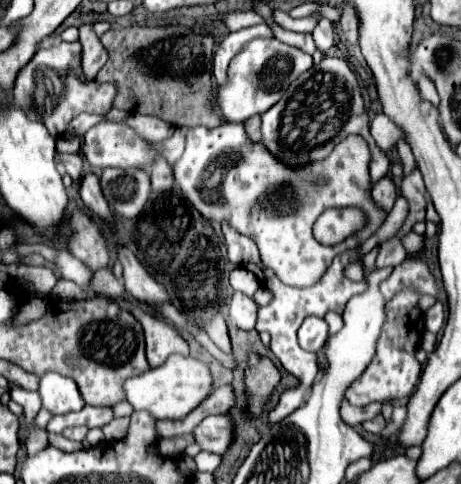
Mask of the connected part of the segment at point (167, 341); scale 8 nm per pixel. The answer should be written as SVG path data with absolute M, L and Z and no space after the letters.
M140 315L140 323L144 327L146 357L150 367L160 367L172 353L188 355L188 343L176 333L172 325L152 315Z

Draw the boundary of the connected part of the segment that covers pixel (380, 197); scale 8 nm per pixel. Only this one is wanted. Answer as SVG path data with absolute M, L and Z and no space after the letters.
M382 177L374 187L372 187L372 201L386 213L390 213L390 209L394 207L396 201L396 187L392 183L390 177Z

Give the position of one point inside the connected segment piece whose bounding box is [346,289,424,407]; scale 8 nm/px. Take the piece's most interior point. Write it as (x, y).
(394, 373)

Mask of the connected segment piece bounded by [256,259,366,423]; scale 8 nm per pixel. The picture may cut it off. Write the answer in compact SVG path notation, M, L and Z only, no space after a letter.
M332 261L330 267L326 269L326 273L320 277L318 283L314 283L312 287L304 287L304 289L296 289L296 287L288 287L284 285L280 279L276 279L276 275L272 275L270 269L262 269L264 273L264 285L268 291L272 291L274 299L268 307L262 307L258 309L258 321L256 321L256 329L258 331L268 331L272 335L272 343L270 343L270 349L272 353L278 357L278 361L282 363L282 367L292 373L300 385L296 387L296 391L288 391L280 397L280 403L274 411L268 413L268 419L274 423L274 421L280 421L284 417L288 417L288 413L296 411L296 407L306 399L306 393L308 389L312 387L316 375L318 375L318 361L316 361L316 355L310 353L310 351L304 351L302 347L296 347L296 331L300 327L300 323L304 321L304 317L308 315L318 315L318 317L324 317L328 311L336 311L336 313L342 313L344 311L344 305L350 301L352 295L358 295L364 291L366 283L354 283L350 279L344 277L344 267L346 267L346 261Z

